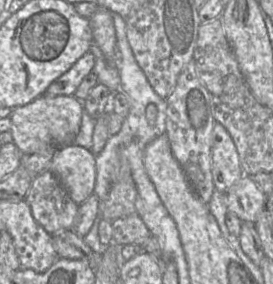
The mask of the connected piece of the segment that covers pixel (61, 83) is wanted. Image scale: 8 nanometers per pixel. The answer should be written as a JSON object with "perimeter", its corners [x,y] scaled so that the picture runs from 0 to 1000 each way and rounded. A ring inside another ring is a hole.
{"perimeter":[[[337,183],[300,197],[242,257],[183,296],[161,335],[264,338],[300,282],[341,254],[348,201]]]}

